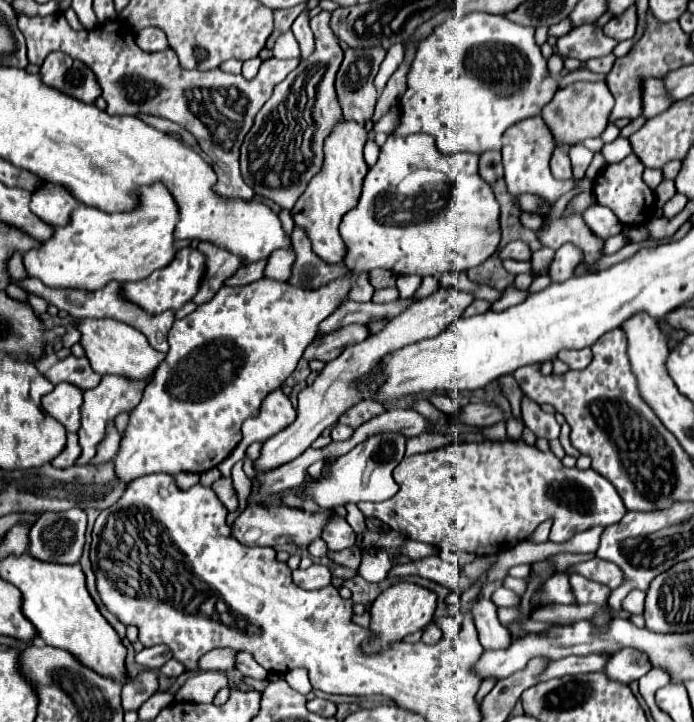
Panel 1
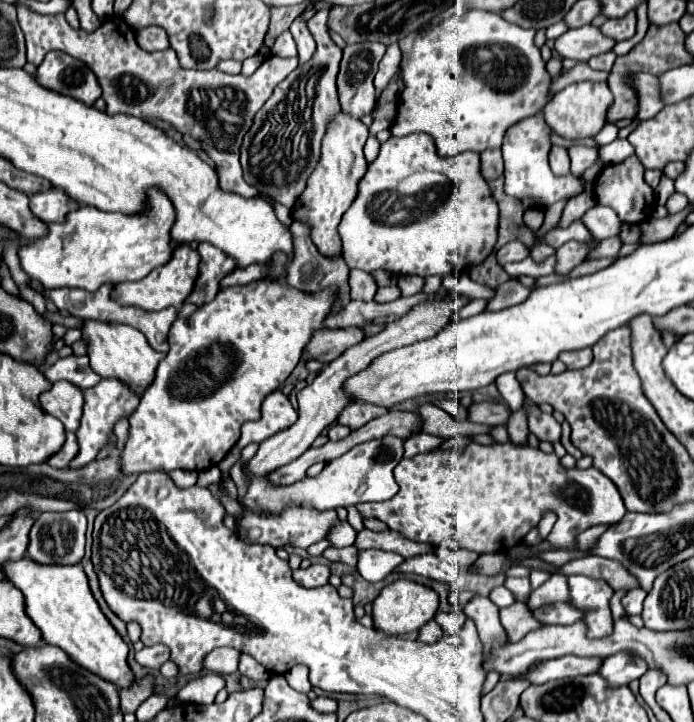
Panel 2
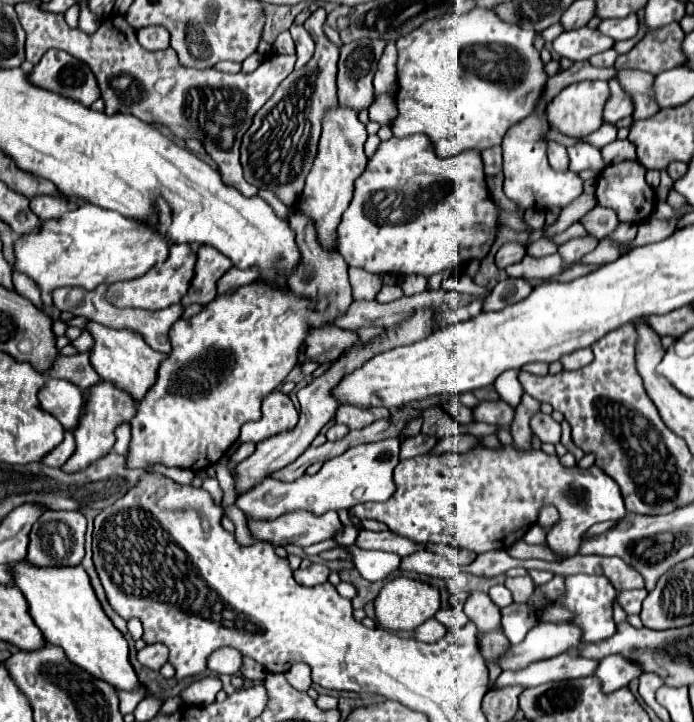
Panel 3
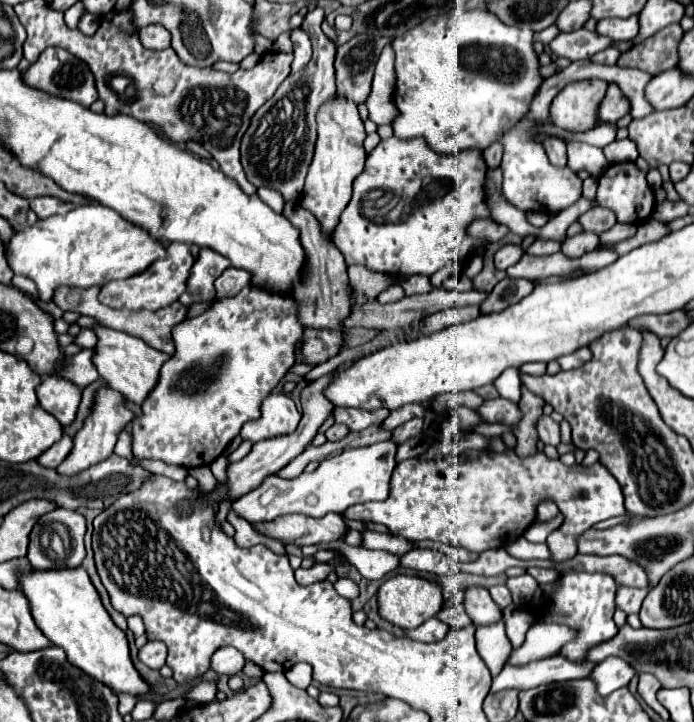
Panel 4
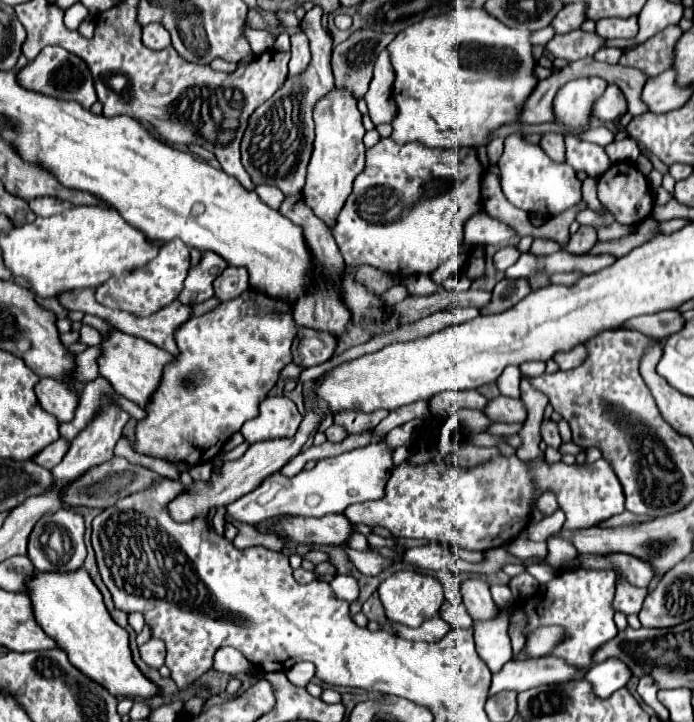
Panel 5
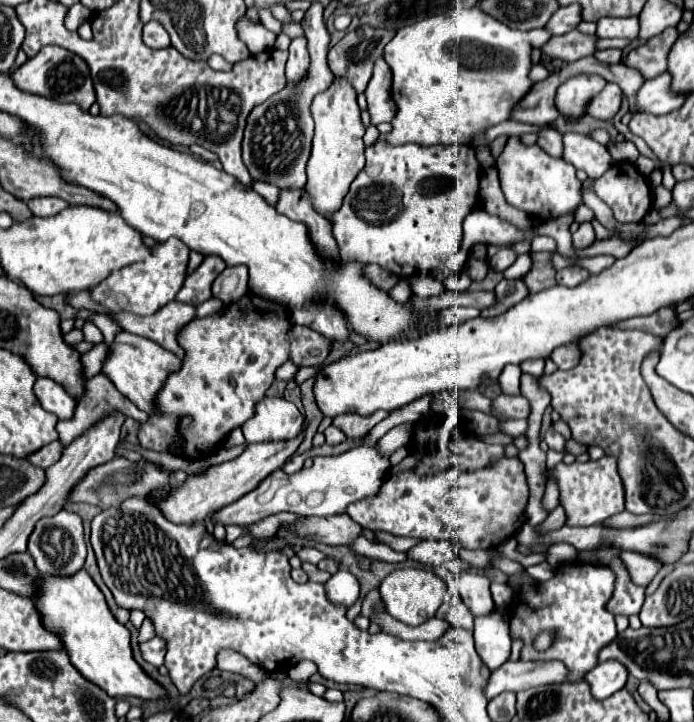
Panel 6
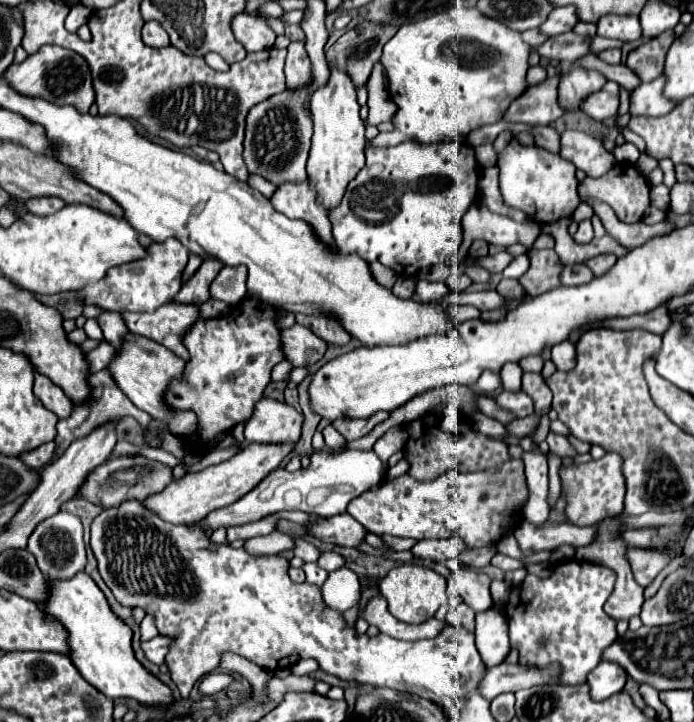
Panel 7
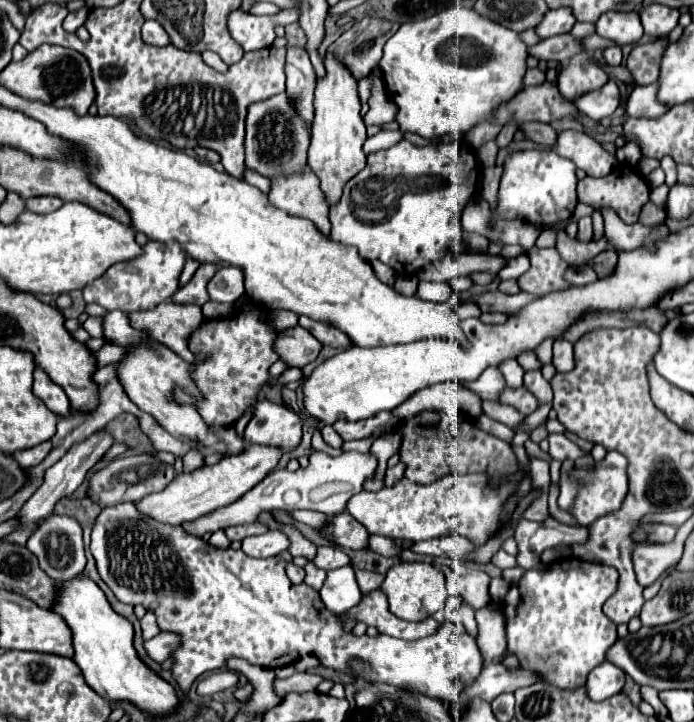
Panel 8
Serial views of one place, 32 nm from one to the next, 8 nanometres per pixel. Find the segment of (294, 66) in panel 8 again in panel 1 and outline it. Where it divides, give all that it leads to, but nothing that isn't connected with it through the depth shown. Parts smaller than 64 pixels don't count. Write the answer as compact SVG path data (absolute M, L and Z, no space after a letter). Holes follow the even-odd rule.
M304 10L292 24L292 32L296 36L296 40L300 42L300 50L302 50L302 58L308 58L310 52L314 50L314 34L310 28L310 18L308 18L308 10Z

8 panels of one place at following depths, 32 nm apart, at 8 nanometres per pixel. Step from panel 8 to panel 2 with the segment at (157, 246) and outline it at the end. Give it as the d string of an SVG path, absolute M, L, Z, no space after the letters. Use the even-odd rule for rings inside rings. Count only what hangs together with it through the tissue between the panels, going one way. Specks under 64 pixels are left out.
M184 244L184 246L174 250L172 260L168 264L152 270L146 278L138 280L138 282L116 284L116 290L112 292L112 296L114 296L114 300L118 300L124 306L126 304L138 306L146 312L160 312L160 310L170 308L170 306L180 308L194 290L194 284L196 284L196 278L198 278L198 266L200 266L200 254L196 250L192 250L188 244Z

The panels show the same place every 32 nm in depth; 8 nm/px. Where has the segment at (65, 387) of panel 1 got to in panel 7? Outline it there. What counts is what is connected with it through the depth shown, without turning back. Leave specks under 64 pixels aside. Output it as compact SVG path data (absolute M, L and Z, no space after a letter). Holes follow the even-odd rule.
M36 372L36 380L34 380L34 394L44 404L44 408L54 412L58 418L68 418L74 410L74 404L72 404L72 400L68 400L64 390L60 386L52 384L52 380L48 380L46 376L40 376L38 372Z

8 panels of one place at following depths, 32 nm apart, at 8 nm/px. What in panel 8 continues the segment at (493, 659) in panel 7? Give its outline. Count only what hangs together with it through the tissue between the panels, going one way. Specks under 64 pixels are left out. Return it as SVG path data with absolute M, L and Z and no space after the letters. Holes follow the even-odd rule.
M486 606L484 610L476 610L478 636L476 644L482 652L486 664L498 662L506 654L506 622L502 610L494 606Z

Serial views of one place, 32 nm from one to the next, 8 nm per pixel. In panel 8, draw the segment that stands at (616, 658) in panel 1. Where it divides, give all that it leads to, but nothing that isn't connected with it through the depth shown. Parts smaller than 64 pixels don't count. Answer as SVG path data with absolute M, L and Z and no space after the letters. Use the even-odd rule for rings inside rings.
M604 662L588 674L588 682L586 682L588 696L592 700L606 700L622 690L624 680L626 674L620 668L616 668L616 664Z

